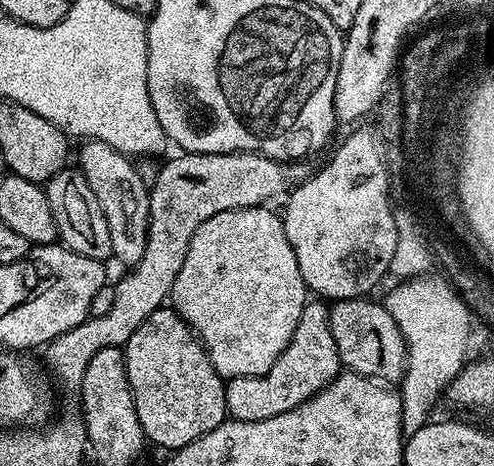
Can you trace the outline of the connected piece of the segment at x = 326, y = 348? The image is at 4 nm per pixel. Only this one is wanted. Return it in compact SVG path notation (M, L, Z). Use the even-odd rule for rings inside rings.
M322 301L307 302L304 313L300 313L300 325L296 325L296 333L292 333L292 341L288 349L280 353L276 365L263 375L227 382L226 414L240 421L268 421L268 417L280 417L280 413L288 413L320 393L342 370L342 359L332 337L329 306Z

